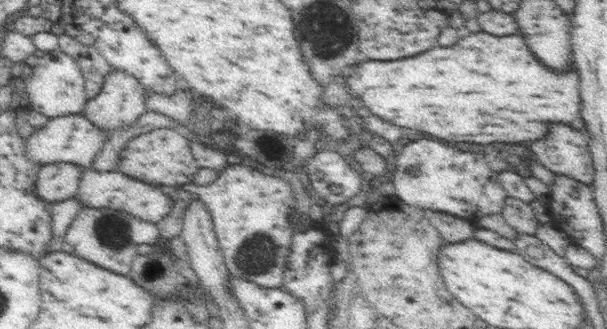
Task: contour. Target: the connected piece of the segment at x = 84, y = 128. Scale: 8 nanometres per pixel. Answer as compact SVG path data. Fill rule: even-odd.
M70 114L68 116L56 116L40 129L34 129L28 136L26 152L28 158L40 164L52 164L52 162L71 162L84 168L92 166L92 158L102 150L104 146L104 131L90 122L84 114Z

